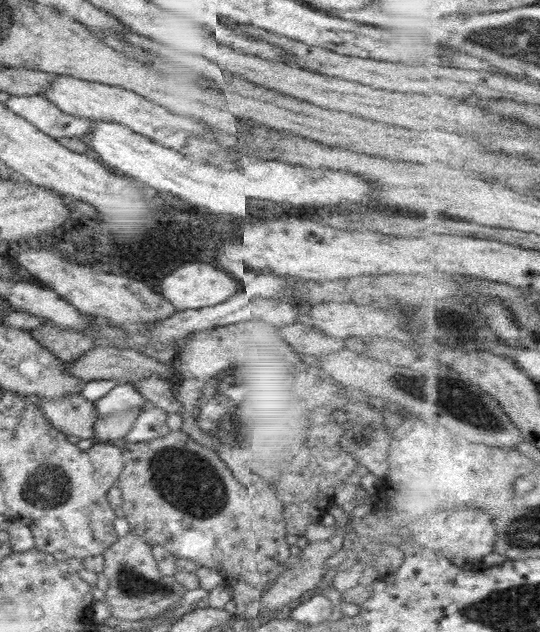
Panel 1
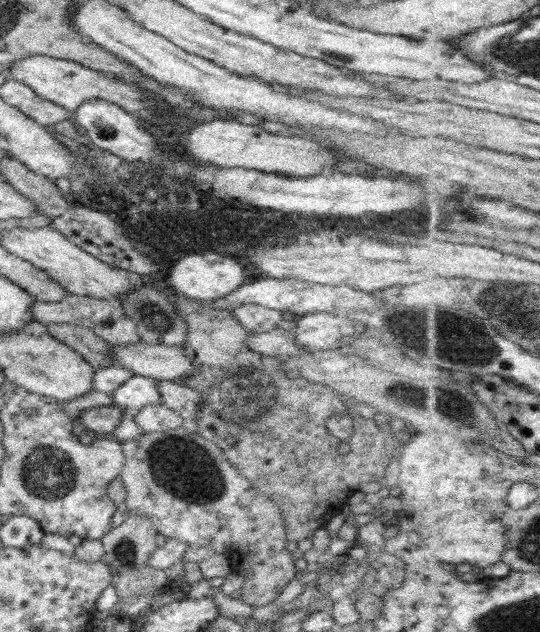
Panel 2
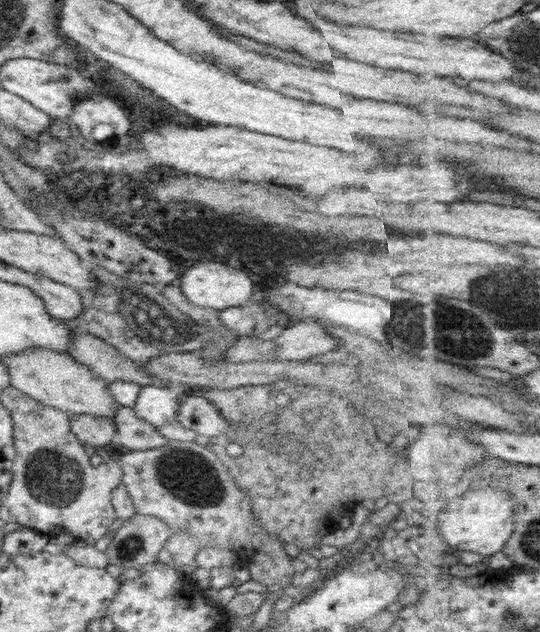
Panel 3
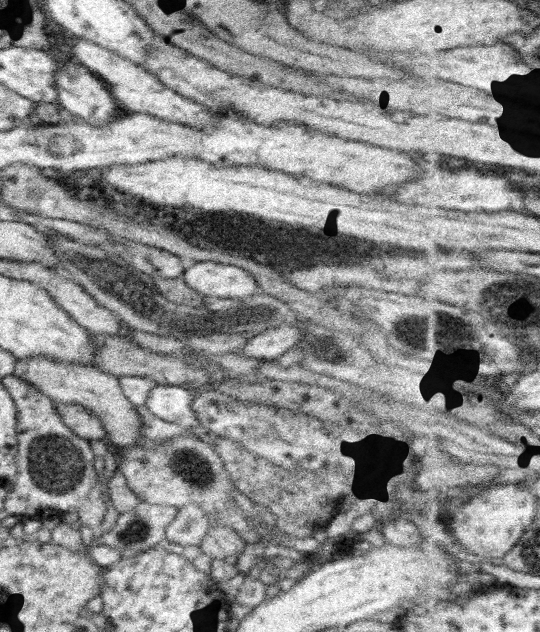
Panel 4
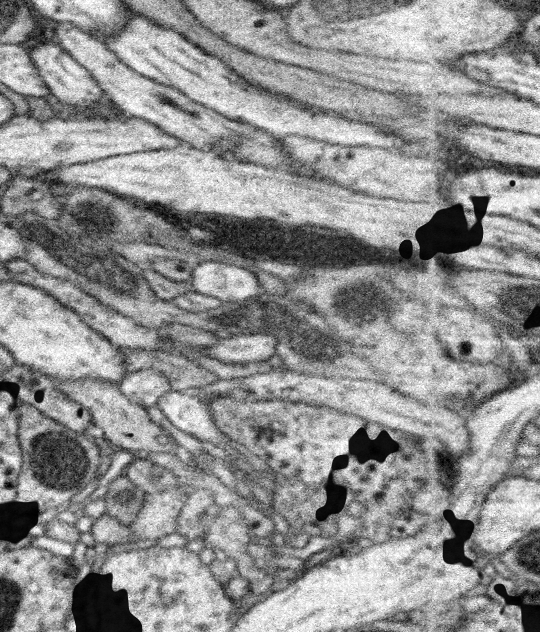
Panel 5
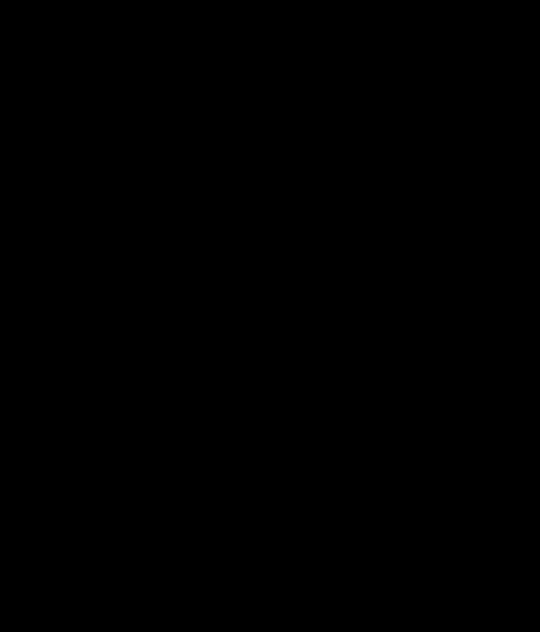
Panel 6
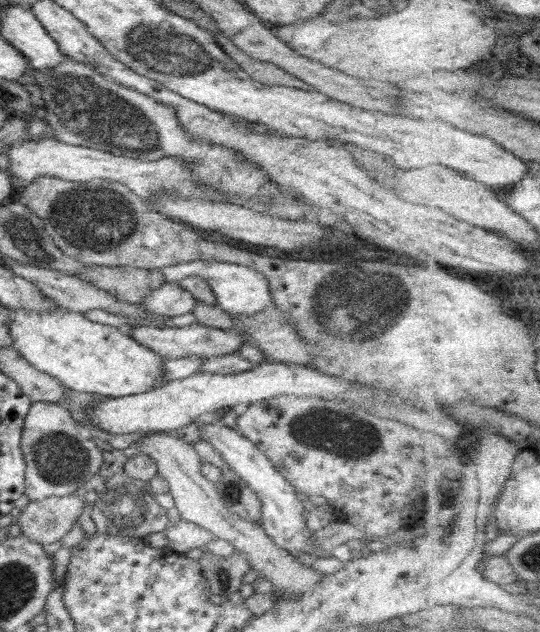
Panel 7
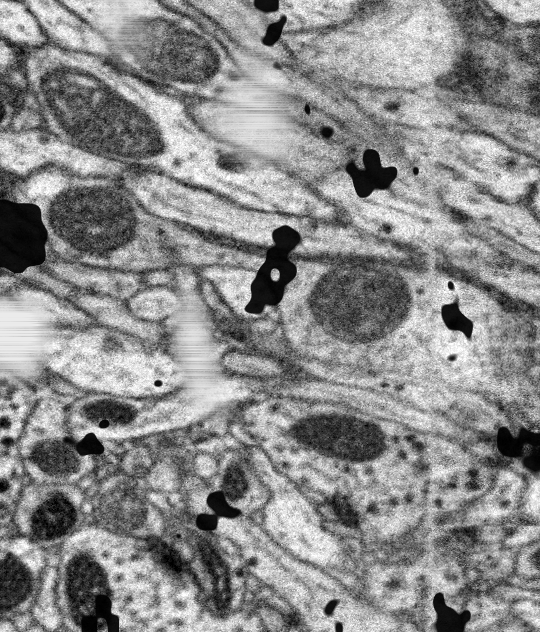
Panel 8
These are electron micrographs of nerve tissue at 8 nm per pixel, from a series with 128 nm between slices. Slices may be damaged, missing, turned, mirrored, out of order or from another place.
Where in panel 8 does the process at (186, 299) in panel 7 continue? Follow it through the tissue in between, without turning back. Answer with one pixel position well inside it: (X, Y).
(152, 304)

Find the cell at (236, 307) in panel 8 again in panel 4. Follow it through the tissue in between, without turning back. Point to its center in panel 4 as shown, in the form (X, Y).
(212, 279)

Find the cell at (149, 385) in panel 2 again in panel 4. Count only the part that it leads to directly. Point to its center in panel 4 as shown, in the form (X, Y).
(175, 405)

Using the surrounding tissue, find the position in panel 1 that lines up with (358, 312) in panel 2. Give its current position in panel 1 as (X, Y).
(357, 302)

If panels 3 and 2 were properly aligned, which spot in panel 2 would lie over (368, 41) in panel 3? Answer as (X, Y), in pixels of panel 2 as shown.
(370, 50)

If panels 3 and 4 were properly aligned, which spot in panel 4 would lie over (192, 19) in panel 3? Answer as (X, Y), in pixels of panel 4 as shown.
(190, 10)

